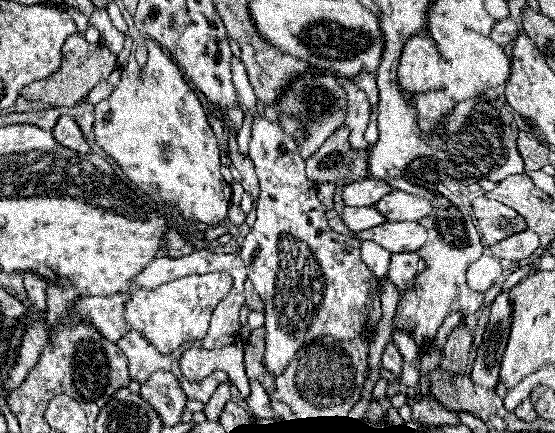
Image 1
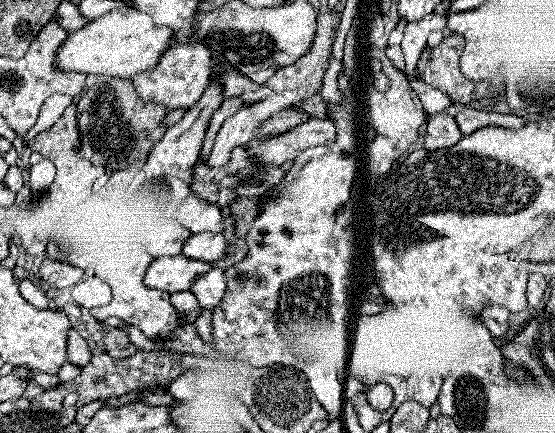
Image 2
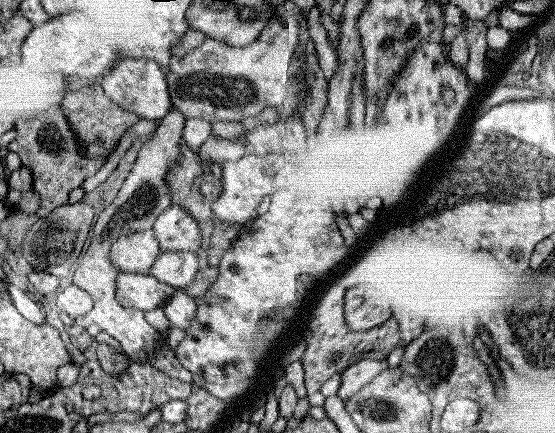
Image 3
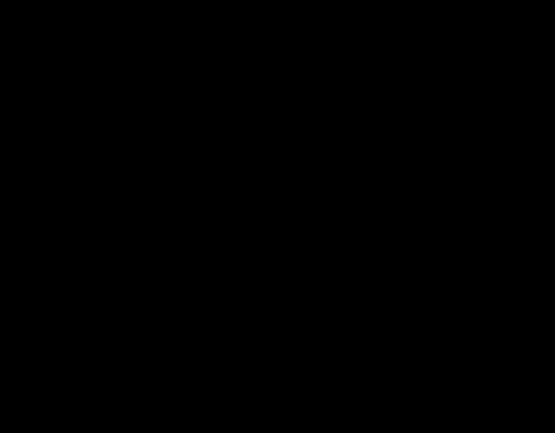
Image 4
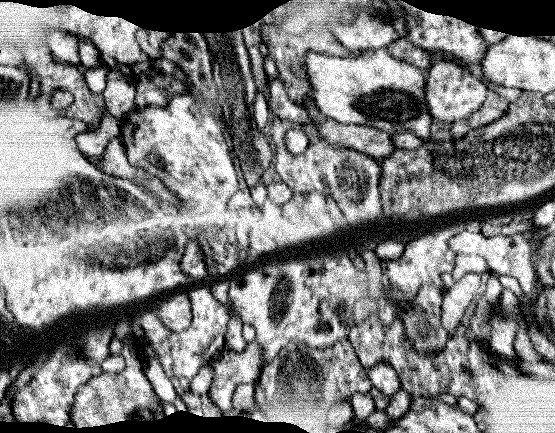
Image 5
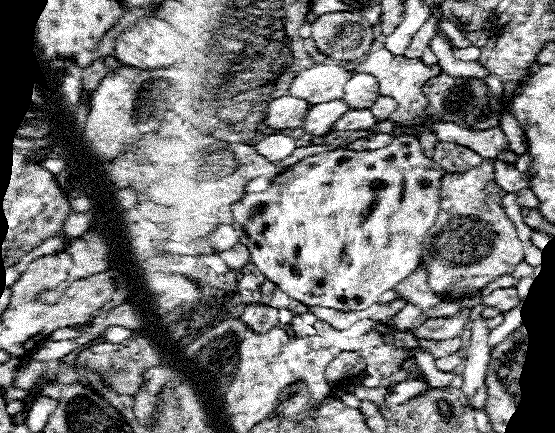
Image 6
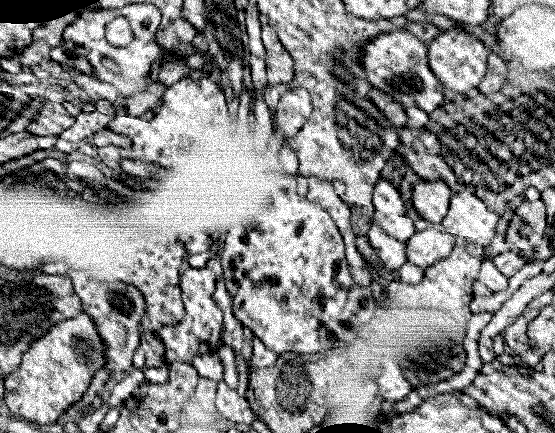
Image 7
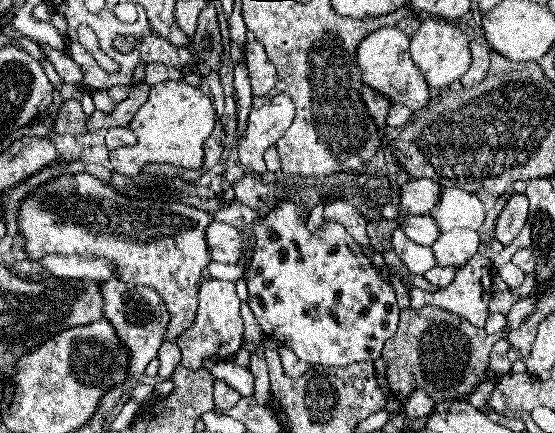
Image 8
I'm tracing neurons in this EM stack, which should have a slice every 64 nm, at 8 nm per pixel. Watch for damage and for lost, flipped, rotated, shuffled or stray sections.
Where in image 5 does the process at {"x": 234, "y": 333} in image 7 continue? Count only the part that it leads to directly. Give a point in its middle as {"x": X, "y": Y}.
{"x": 233, "y": 338}

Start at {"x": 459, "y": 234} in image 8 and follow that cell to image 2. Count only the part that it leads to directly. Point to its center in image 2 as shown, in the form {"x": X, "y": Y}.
{"x": 172, "y": 274}

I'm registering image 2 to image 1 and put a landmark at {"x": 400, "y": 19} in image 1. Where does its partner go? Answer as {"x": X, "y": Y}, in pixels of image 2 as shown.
{"x": 185, "y": 16}

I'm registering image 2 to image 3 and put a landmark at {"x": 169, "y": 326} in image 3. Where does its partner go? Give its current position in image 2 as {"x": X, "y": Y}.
{"x": 193, "y": 302}

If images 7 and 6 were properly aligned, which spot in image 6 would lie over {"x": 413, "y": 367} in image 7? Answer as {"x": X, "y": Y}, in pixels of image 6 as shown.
{"x": 479, "y": 120}

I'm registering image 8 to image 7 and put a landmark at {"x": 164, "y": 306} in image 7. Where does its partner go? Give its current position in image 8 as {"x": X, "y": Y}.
{"x": 181, "y": 319}

